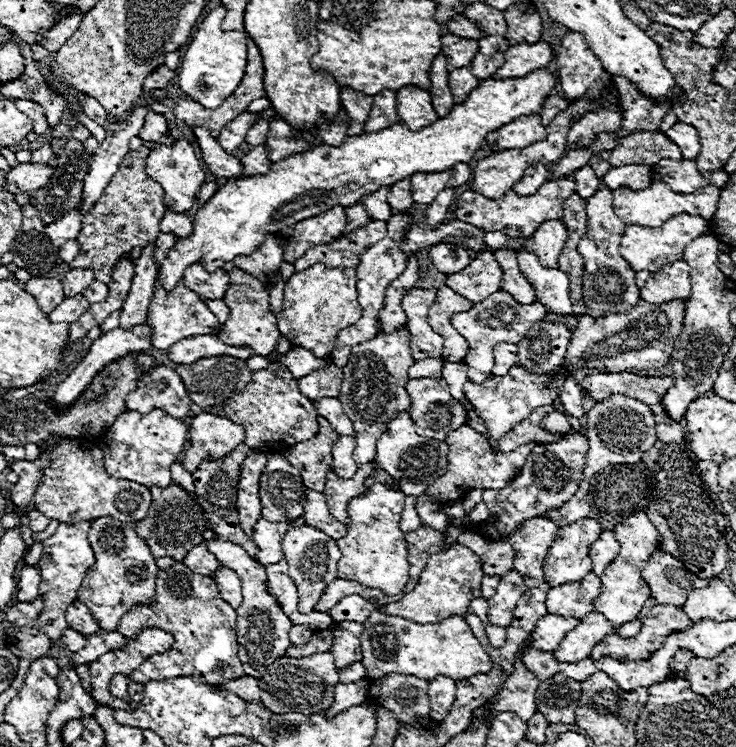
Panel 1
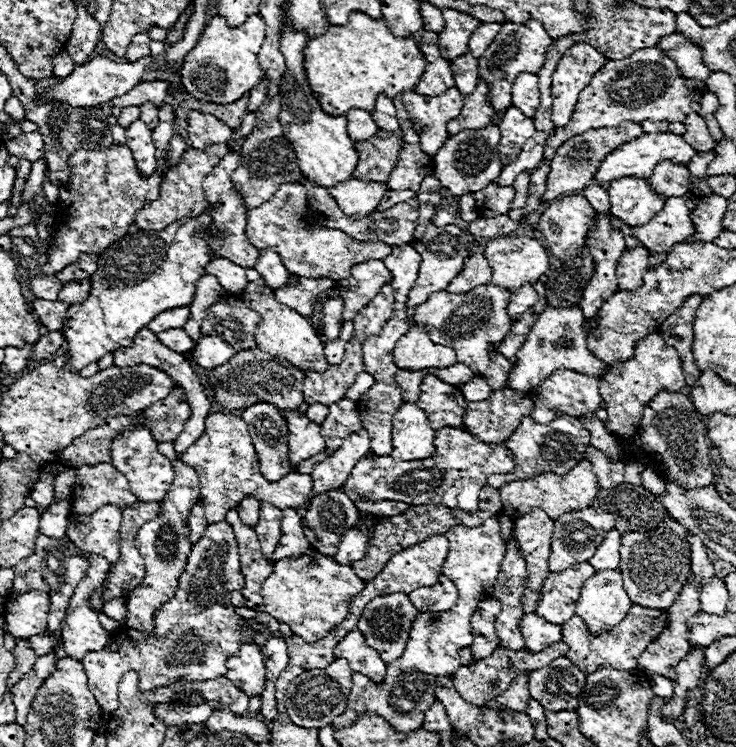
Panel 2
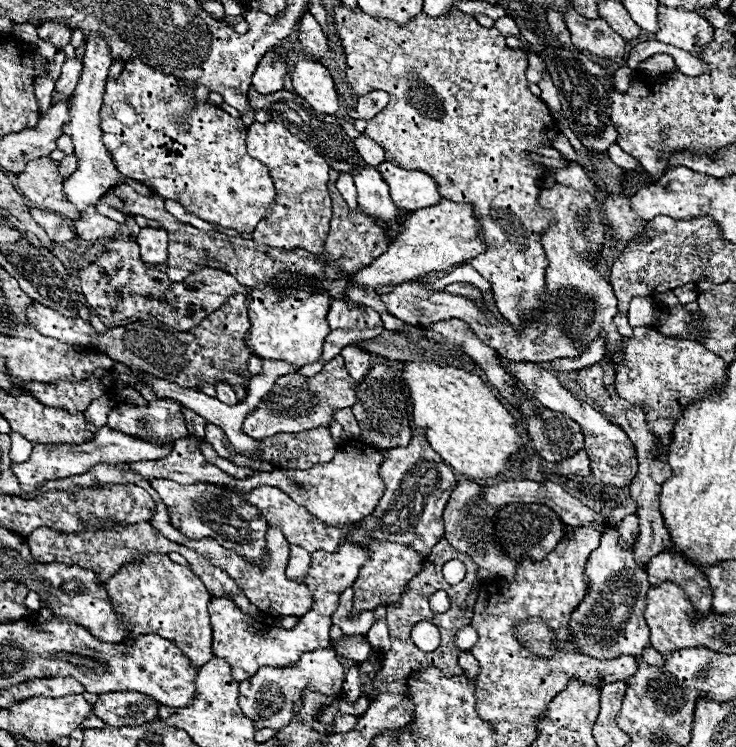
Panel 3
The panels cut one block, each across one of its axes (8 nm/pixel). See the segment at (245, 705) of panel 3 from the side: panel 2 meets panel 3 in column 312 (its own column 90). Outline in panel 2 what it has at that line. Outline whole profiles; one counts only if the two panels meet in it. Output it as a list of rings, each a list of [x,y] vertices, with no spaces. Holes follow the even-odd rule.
[[[226,520],[208,524],[202,540],[192,546],[176,596],[154,614],[154,636],[144,640],[140,632],[122,628],[114,636],[114,642],[120,644],[120,652],[112,654],[108,648],[104,648],[100,652],[86,652],[82,658],[88,688],[98,700],[100,708],[104,712],[114,712],[118,708],[118,682],[122,674],[130,670],[140,674],[142,692],[180,680],[202,682],[224,676],[226,660],[238,654],[242,642],[254,642],[252,626],[244,624],[230,600],[230,592],[242,588],[244,576],[240,570],[238,544],[232,526]]]

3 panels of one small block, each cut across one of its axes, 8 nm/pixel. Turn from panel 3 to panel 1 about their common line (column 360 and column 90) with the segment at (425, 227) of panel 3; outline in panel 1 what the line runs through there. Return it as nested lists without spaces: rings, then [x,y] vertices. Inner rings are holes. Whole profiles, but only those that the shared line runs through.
[[[74,268],[70,270],[62,284],[64,284],[64,294],[66,296],[74,296],[74,294],[80,294],[86,286],[90,286],[94,282],[94,272],[90,272],[90,268]]]

